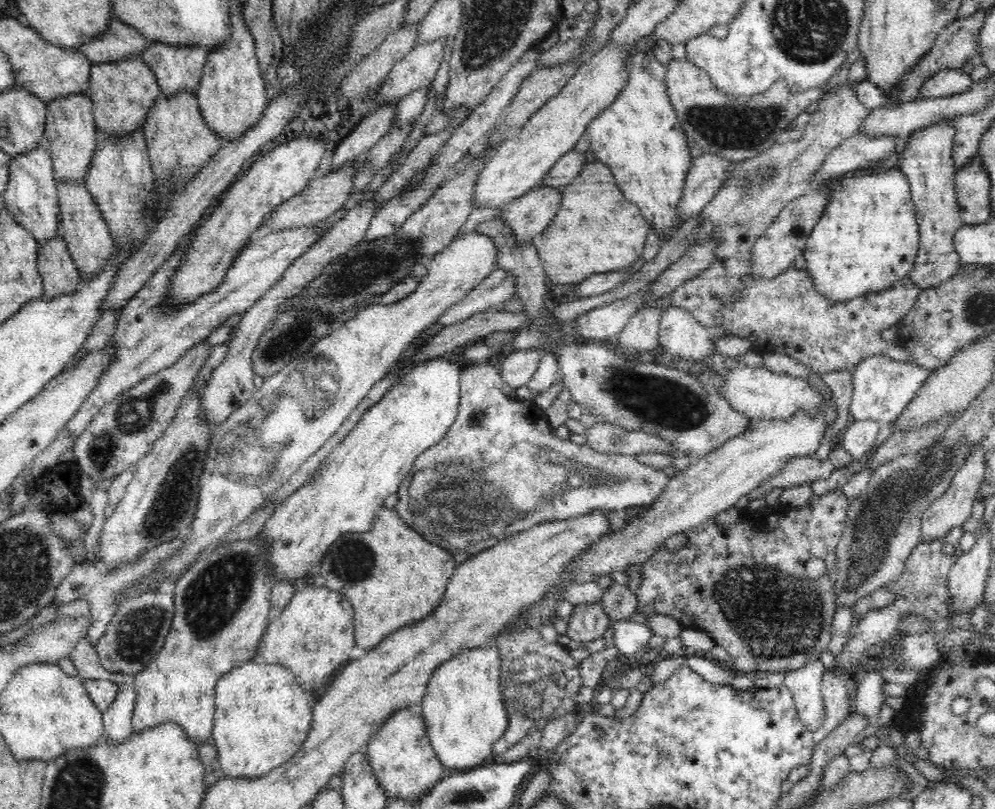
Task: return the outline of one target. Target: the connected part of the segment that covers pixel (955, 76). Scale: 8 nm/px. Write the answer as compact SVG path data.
M944 68L928 78L920 87L919 96L924 98L947 97L967 91L974 81L961 70Z

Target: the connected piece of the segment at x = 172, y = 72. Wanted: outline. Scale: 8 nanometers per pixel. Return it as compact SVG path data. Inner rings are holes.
M154 41L148 43L142 57L154 72L162 95L170 98L178 91L192 91L196 95L209 52L204 46L174 48Z

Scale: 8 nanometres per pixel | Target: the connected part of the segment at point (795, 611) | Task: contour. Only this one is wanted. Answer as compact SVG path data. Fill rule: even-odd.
M842 490L826 492L822 498L821 496L813 494L810 500L802 507L784 507L782 509L782 516L780 516L780 522L778 522L778 530L774 528L772 532L761 532L755 524L749 524L749 522L738 522L738 524L734 524L734 526L721 528L714 519L706 520L706 524L700 524L698 528L685 532L685 535L688 536L688 545L690 546L686 546L686 548L682 548L682 550L681 548L678 548L678 550L669 550L665 545L660 546L660 548L654 552L654 556L652 556L650 560L646 560L644 564L636 564L636 566L625 568L625 574L628 576L627 585L637 596L637 613L641 613L642 615L664 614L665 616L670 616L678 620L686 628L702 630L708 633L708 636L712 638L715 644L727 650L730 657L728 667L734 673L747 675L776 671L784 671L787 673L800 668L802 664L805 664L810 659L818 659L820 654L827 649L828 643L833 637L833 620L834 614L836 614L836 593L834 593L834 584L836 574L838 574L837 561L839 560L837 558L837 549L846 529L851 504L851 497L847 496ZM813 558L824 561L827 567L825 573L818 579L810 578L805 570L805 564L808 560Z

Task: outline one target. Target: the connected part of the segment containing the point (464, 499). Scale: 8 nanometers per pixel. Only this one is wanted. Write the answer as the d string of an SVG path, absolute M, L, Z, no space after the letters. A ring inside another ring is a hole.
M480 363L467 367L462 366L460 376L461 400L457 417L450 425L443 439L439 440L438 444L430 447L415 460L416 466L412 468L412 472L408 473L407 478L402 481L402 485L399 487L399 491L397 492L399 499L395 510L398 512L400 518L410 526L410 529L422 535L427 542L440 546L453 555L465 554L472 556L496 546L498 542L502 542L518 532L531 530L536 524L575 519L578 516L588 514L588 512L621 512L626 511L626 508L651 505L663 490L666 489L668 481L671 479L666 476L663 469L646 466L638 462L633 456L596 452L596 450L588 446L587 442L576 444L572 443L570 439L562 440L556 437L553 432L554 428L550 426L545 411L540 409L532 399L526 401L506 396L504 390L502 390L502 384L501 371L494 365ZM532 484L536 484L536 490L540 488L540 492L536 492L536 496L528 496Z

